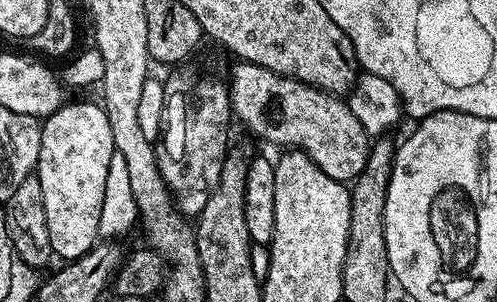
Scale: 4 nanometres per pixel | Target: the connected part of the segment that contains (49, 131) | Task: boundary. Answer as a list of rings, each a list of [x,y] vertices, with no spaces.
[[[97,102],[69,103],[41,124],[42,144],[36,168],[48,217],[50,249],[62,261],[87,255],[99,242],[104,181],[108,181],[108,165],[116,153],[106,109]]]

